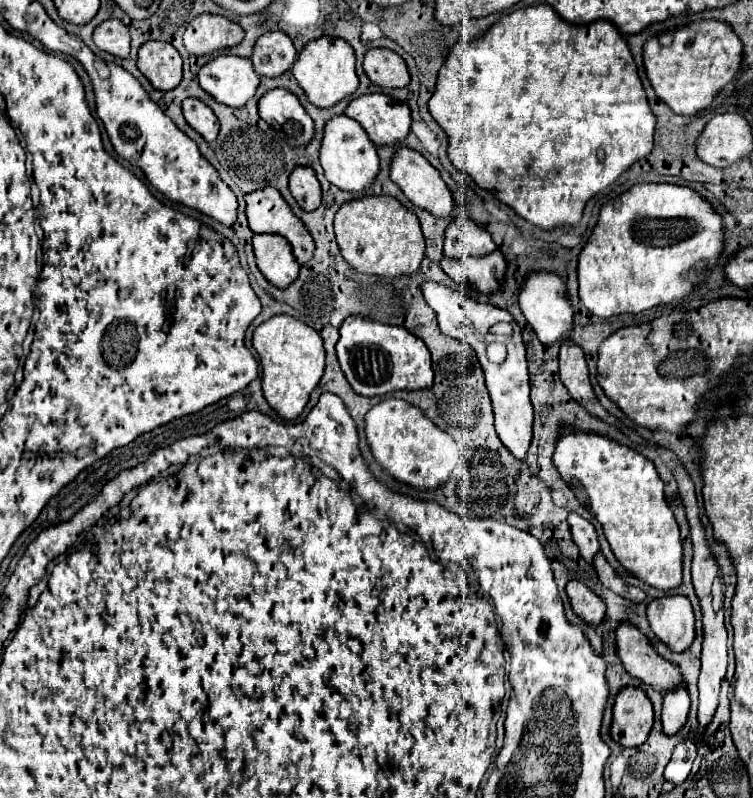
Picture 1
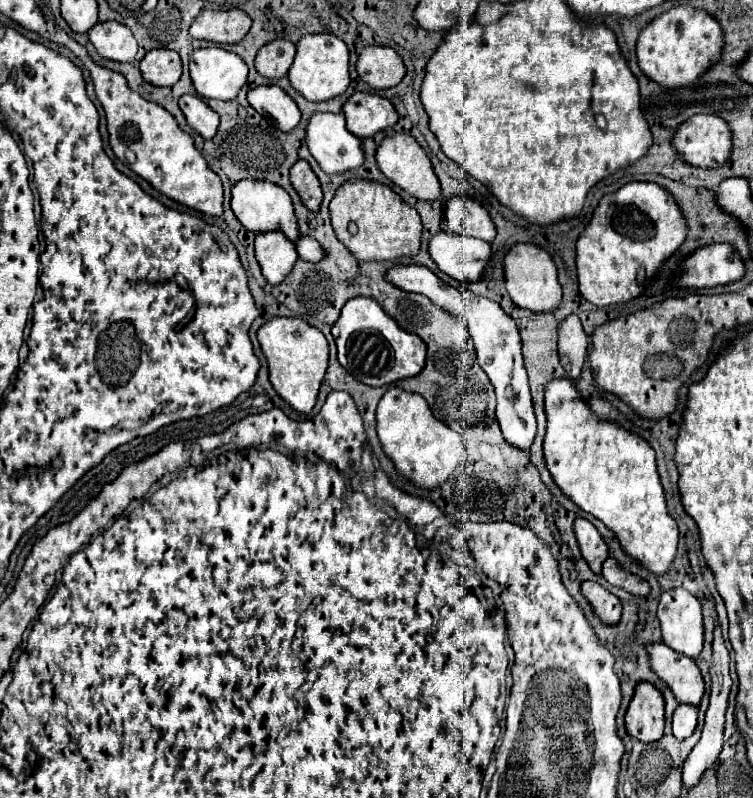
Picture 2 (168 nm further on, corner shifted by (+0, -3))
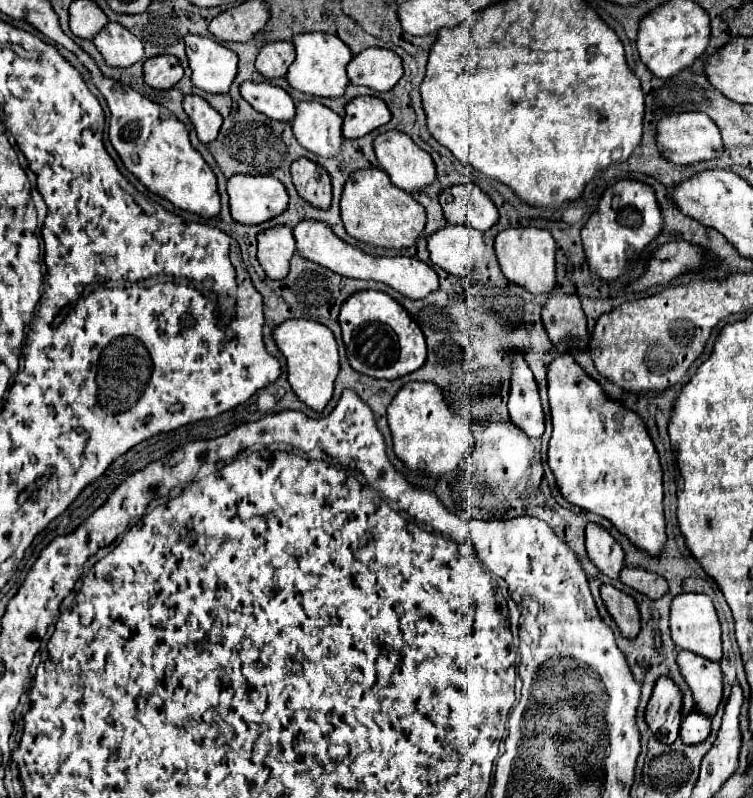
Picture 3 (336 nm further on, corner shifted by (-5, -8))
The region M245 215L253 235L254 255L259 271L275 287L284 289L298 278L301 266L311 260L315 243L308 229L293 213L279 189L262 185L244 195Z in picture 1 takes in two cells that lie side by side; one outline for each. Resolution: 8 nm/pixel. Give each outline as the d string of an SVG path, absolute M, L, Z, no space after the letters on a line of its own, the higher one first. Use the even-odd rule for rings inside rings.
M265 184L261 188L246 193L243 198L245 200L245 215L248 227L252 232L255 234L277 234L284 237L291 245L292 253L301 266L311 260L315 249L312 235L310 235L304 223L293 213L279 189Z
M255 234L253 235L254 255L259 271L275 287L284 289L298 278L301 265L292 253L292 247L284 237L277 234Z

